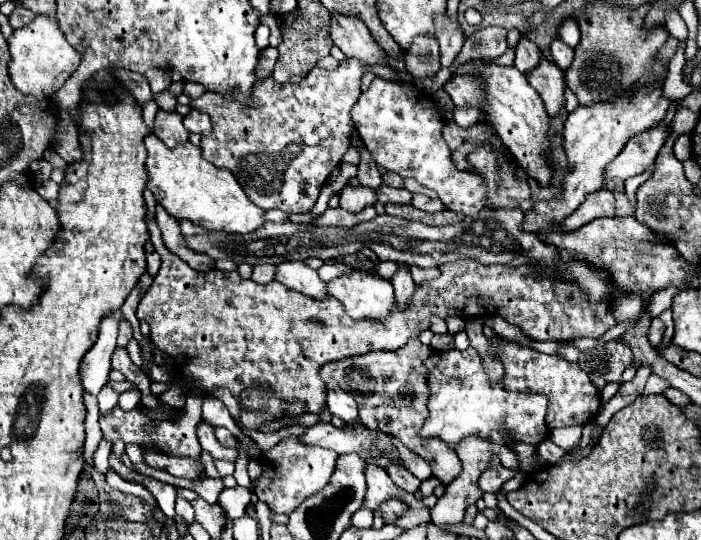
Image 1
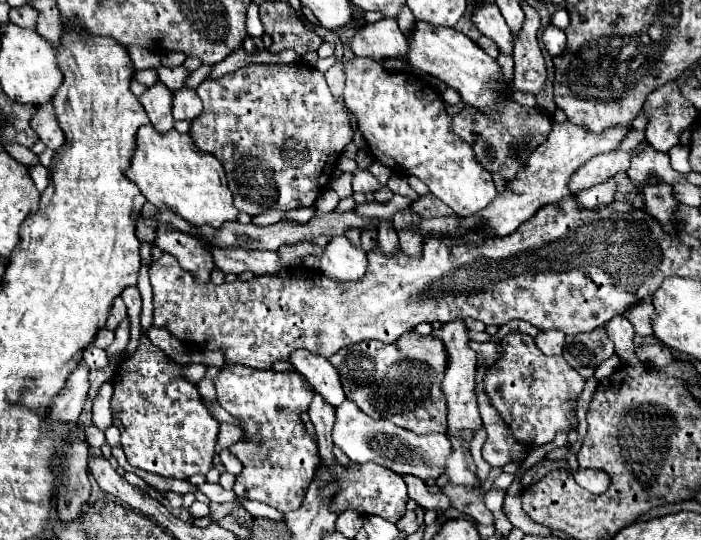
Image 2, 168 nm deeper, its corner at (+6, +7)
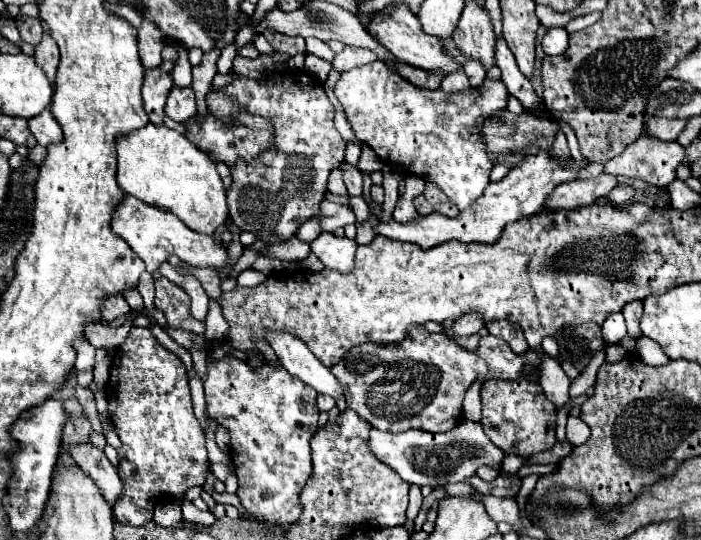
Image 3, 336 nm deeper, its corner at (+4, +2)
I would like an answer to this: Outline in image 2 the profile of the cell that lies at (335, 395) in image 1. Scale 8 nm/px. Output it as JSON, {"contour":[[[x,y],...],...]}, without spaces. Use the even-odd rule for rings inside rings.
{"contour":[[[294,350],[294,354],[290,354],[288,362],[308,380],[308,384],[328,404],[340,406],[346,400],[342,384],[340,384],[338,370],[324,356],[312,354],[308,350]]]}

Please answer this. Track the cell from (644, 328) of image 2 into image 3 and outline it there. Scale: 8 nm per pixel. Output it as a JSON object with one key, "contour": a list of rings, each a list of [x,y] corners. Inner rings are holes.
{"contour":[[[632,301],[632,303],[628,303],[628,305],[622,309],[622,315],[624,315],[626,325],[628,325],[628,335],[634,337],[634,339],[638,339],[638,337],[642,335],[642,331],[640,331],[642,311],[644,311],[642,301]]]}

